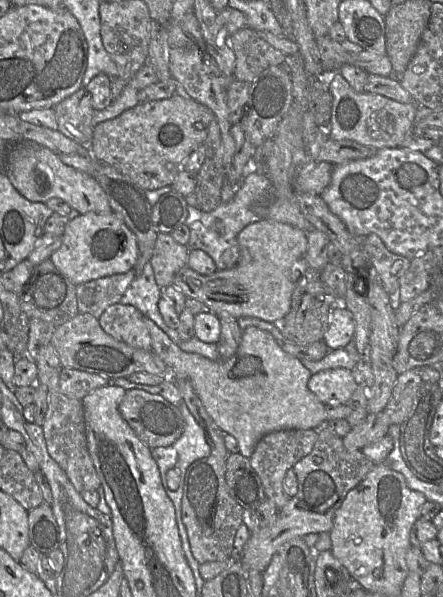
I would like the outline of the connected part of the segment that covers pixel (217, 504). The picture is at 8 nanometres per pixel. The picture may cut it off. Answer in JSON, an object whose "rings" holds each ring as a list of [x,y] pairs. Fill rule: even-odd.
{"rings":[[[185,378],[173,379],[196,422],[203,429],[211,452],[207,458],[193,462],[187,469],[183,486],[182,521],[186,527],[191,552],[201,565],[211,561],[225,561],[232,558],[234,539],[243,524],[245,510],[230,495],[226,479],[226,459],[229,455],[224,444],[224,434],[204,408],[191,382]]]}

